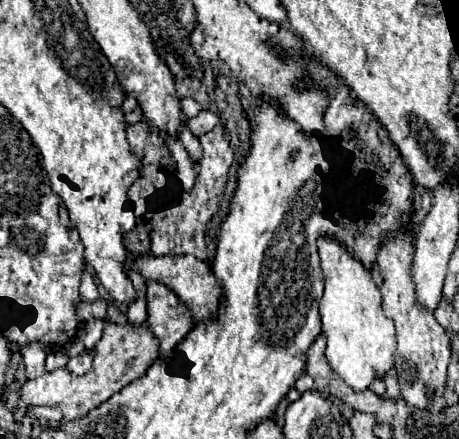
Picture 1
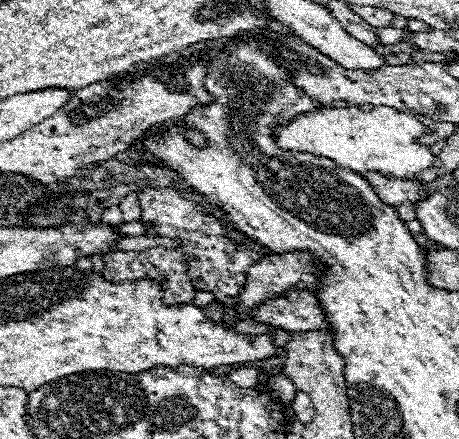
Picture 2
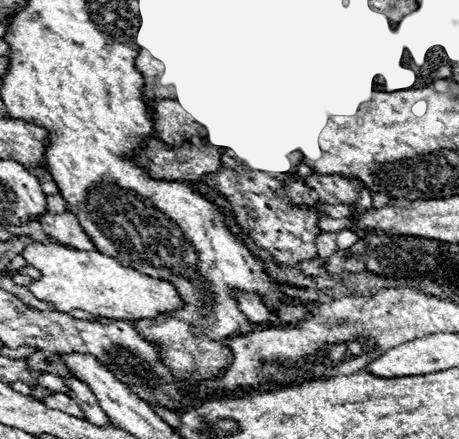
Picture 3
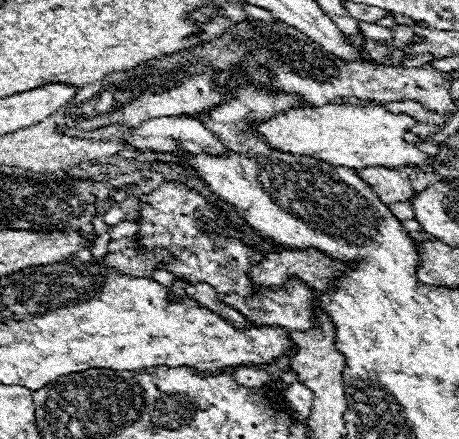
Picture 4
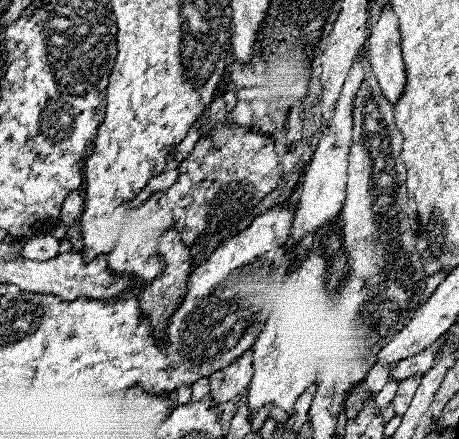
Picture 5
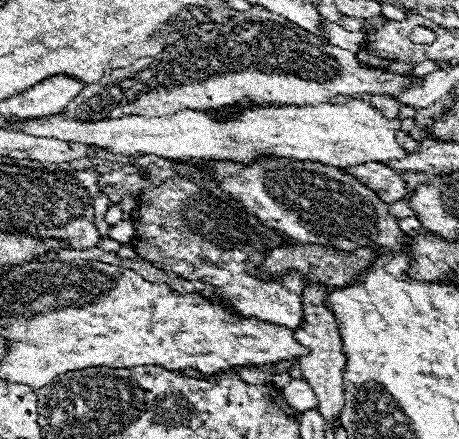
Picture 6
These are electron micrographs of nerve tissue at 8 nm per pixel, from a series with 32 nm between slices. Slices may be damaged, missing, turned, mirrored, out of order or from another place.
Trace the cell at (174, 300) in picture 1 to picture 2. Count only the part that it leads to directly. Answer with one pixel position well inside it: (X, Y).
(298, 310)

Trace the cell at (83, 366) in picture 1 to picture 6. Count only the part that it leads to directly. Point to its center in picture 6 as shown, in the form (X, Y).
(299, 393)

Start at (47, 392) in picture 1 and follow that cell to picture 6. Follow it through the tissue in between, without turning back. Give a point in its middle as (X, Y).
(324, 368)

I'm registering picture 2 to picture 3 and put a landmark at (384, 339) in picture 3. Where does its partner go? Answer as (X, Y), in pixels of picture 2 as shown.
(60, 123)

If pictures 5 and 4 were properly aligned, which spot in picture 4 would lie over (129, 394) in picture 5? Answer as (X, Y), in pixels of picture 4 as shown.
(422, 278)

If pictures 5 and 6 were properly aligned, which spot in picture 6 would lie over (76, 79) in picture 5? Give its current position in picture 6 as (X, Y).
(127, 401)

